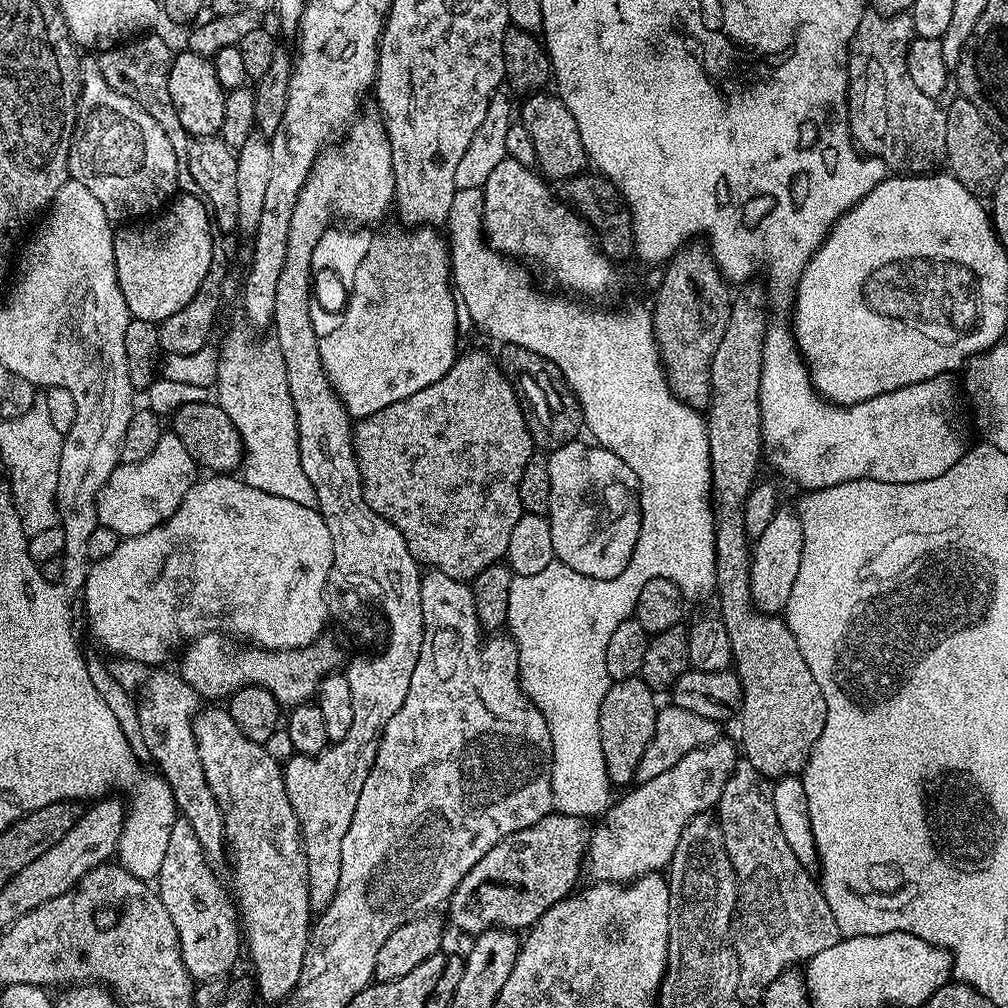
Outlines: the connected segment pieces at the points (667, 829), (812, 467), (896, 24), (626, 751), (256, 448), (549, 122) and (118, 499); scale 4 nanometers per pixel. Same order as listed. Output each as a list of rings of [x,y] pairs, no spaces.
[[[717,738],[712,741],[711,744],[703,744],[701,748],[695,748],[690,752],[690,754],[686,754],[680,761],[678,761],[673,768],[670,770],[666,770],[662,774],[658,774],[658,778],[650,778],[650,782],[646,782],[645,784],[636,784],[635,787],[631,789],[633,790],[629,796],[624,796],[620,801],[613,803],[611,807],[609,807],[606,813],[606,821],[608,820],[608,824],[604,824],[600,829],[593,831],[591,833],[589,842],[588,842],[588,850],[586,853],[586,872],[588,872],[593,877],[591,878],[596,882],[631,882],[636,880],[640,876],[646,876],[649,872],[654,872],[657,870],[667,869],[668,864],[672,861],[672,855],[674,854],[674,846],[678,846],[678,838],[682,834],[682,830],[686,826],[686,822],[690,822],[690,818],[694,818],[698,814],[702,814],[703,812],[712,812],[713,809],[719,805],[720,799],[722,798],[722,790],[726,786],[726,782],[730,778],[730,774],[733,770],[738,767],[738,748],[735,743],[732,744],[728,740],[724,740],[725,738]]]
[[[769,323],[768,333],[764,336],[764,378],[760,381],[760,413],[767,463],[769,460],[786,479],[801,484],[804,490],[833,488],[855,480],[913,484],[938,478],[946,474],[950,466],[963,460],[970,447],[970,420],[962,403],[961,389],[952,379],[948,374],[935,376],[913,384],[911,388],[899,388],[857,404],[833,404],[812,385],[808,365],[797,349],[793,329],[789,325],[787,328],[784,324]]]
[[[871,10],[865,11],[848,47],[848,131],[852,134],[852,143],[865,157],[880,160],[893,173],[932,174],[943,169],[948,159],[946,114],[933,97],[922,94],[910,79],[908,48],[913,39],[911,15],[883,16]]]
[[[631,676],[625,680],[614,680],[609,683],[606,698],[602,698],[602,706],[598,714],[598,738],[602,742],[602,758],[606,758],[608,779],[613,785],[631,785],[636,778],[636,767],[642,762],[642,754],[646,754],[646,746],[652,741],[656,729],[658,703],[653,689],[639,676]]]
[[[242,330],[232,331],[223,346],[218,350],[218,374],[214,385],[217,392],[216,403],[235,424],[243,439],[245,452],[240,467],[240,476],[244,484],[254,486],[263,493],[274,494],[275,497],[287,498],[298,505],[316,508],[319,503],[317,491],[306,476],[301,464],[301,452],[298,444],[297,410],[290,394],[289,378],[286,375],[285,359],[282,358],[277,343],[268,340],[254,340]]]
[[[541,90],[525,95],[518,120],[519,123],[524,124],[529,132],[530,141],[534,144],[535,167],[539,175],[548,182],[575,180],[590,164],[586,150],[582,146],[582,134],[578,134],[578,122],[574,122],[574,114],[566,110],[559,95],[547,96],[546,93],[547,91]]]
[[[165,431],[164,435],[158,438],[158,446],[154,446],[154,454],[150,454],[150,458],[142,458],[142,462],[133,464],[119,463],[114,474],[110,474],[106,486],[102,486],[96,503],[100,519],[99,527],[114,530],[121,538],[146,534],[146,530],[154,530],[154,526],[163,524],[165,520],[172,517],[174,510],[178,510],[182,498],[186,498],[186,494],[198,479],[196,471],[198,471],[198,465],[186,450],[184,443],[176,437],[175,432]]]

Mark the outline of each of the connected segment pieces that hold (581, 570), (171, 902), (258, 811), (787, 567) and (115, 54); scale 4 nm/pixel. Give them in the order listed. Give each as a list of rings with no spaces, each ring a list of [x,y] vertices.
[[[581,442],[561,444],[553,447],[552,456],[547,457],[550,470],[550,510],[547,514],[550,526],[550,538],[554,542],[554,556],[557,561],[578,574],[586,574],[590,578],[609,580],[618,578],[622,570],[630,562],[634,554],[634,546],[640,533],[640,489],[636,482],[634,470],[622,462],[610,450],[599,446],[587,448]]]
[[[183,818],[176,819],[170,830],[170,842],[166,842],[166,858],[162,858],[162,870],[158,877],[158,893],[170,917],[174,920],[174,926],[177,927],[185,964],[189,968],[192,979],[196,982],[227,977],[227,972],[231,970],[240,956],[240,944],[242,948],[242,924],[238,919],[237,905],[230,892],[230,897],[228,897],[223,882],[216,877],[216,872],[211,867],[215,868],[210,863],[208,855],[204,853],[204,847],[198,834],[194,834],[194,826],[190,826],[190,822]]]
[[[201,707],[200,711],[192,717],[192,729],[194,730],[194,738],[198,746],[198,758],[202,762],[202,772],[206,774],[206,780],[210,786],[210,790],[214,794],[214,798],[218,802],[218,806],[222,810],[222,818],[224,819],[224,835],[226,837],[227,847],[230,849],[230,860],[236,863],[236,892],[240,895],[239,903],[242,905],[242,920],[246,925],[246,944],[252,950],[252,960],[256,963],[256,972],[254,971],[254,986],[258,991],[258,996],[264,1000],[280,1000],[283,996],[288,995],[292,990],[297,989],[300,983],[300,975],[302,974],[302,966],[304,959],[308,953],[308,945],[310,943],[310,933],[314,927],[314,909],[310,898],[308,897],[308,863],[306,862],[306,854],[304,853],[304,839],[300,836],[300,823],[298,822],[298,814],[294,812],[294,806],[288,797],[288,787],[284,781],[284,769],[281,761],[275,760],[268,753],[265,745],[258,742],[250,742],[250,738],[246,738],[246,734],[242,734],[242,730],[238,730],[238,726],[234,726],[234,718],[230,718],[227,707],[208,708]]]
[[[778,511],[762,538],[755,541],[751,549],[750,594],[758,611],[780,614],[787,609],[790,590],[794,590],[794,578],[798,578],[798,566],[802,566],[803,546],[804,531],[799,515],[795,511]]]
[[[144,34],[101,51],[98,57],[100,76],[106,78],[109,86],[118,90],[118,94],[133,100],[138,107],[146,110],[146,114],[150,114],[150,118],[154,118],[154,122],[158,122],[158,126],[162,126],[166,138],[170,138],[170,146],[176,155],[176,183],[181,189],[192,190],[195,189],[196,183],[194,178],[190,178],[188,161],[190,137],[182,122],[178,122],[178,110],[174,110],[174,102],[170,102],[168,75],[174,48],[171,48],[162,37],[154,35],[156,34]]]

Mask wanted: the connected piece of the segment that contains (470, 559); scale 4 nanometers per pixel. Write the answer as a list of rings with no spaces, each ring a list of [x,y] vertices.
[[[468,352],[461,355],[454,366],[438,382],[426,386],[426,390],[418,390],[418,394],[410,394],[410,398],[402,398],[402,402],[394,402],[385,409],[378,410],[364,419],[357,419],[352,433],[352,447],[356,453],[356,461],[360,467],[360,478],[364,486],[364,500],[382,518],[386,518],[399,532],[410,550],[410,554],[418,562],[431,566],[442,574],[450,574],[450,578],[471,582],[476,579],[486,566],[501,563],[507,557],[510,546],[510,534],[514,526],[518,526],[520,517],[525,515],[519,486],[522,482],[522,470],[531,462],[534,455],[532,449],[532,432],[528,429],[529,417],[525,405],[514,387],[513,381],[500,369],[500,361],[488,352]]]

